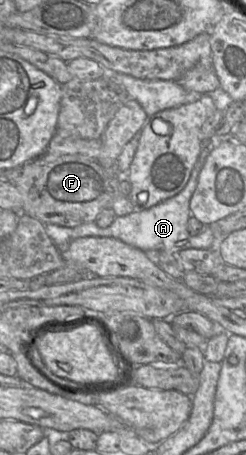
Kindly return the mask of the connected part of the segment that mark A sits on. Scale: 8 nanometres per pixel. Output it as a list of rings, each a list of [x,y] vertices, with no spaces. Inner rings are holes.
[[[203,148],[191,172],[186,186],[175,196],[142,211],[134,211],[125,216],[117,216],[107,228],[100,228],[95,222],[85,223],[76,227],[63,227],[54,224],[45,225],[48,236],[52,239],[60,253],[68,250],[69,244],[80,237],[111,237],[130,246],[146,251],[165,251],[177,254],[184,249],[215,249],[215,231],[211,227],[197,235],[189,234],[187,225],[191,216],[190,200],[197,186],[197,179],[210,148]]]

